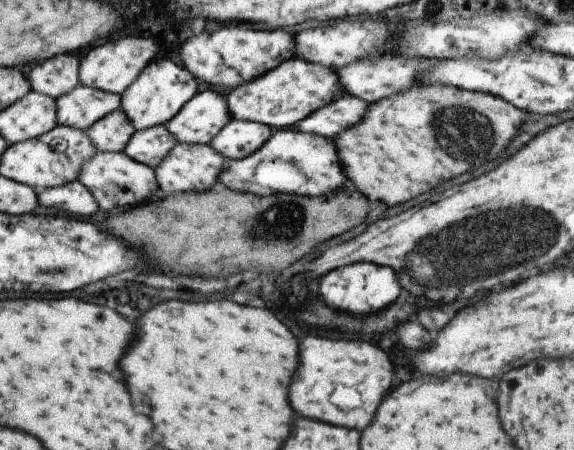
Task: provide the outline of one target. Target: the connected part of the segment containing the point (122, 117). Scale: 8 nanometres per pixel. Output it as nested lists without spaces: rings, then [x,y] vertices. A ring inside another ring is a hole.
[[[115,110],[86,130],[100,152],[117,153],[125,150],[136,132],[133,122],[122,110]]]

